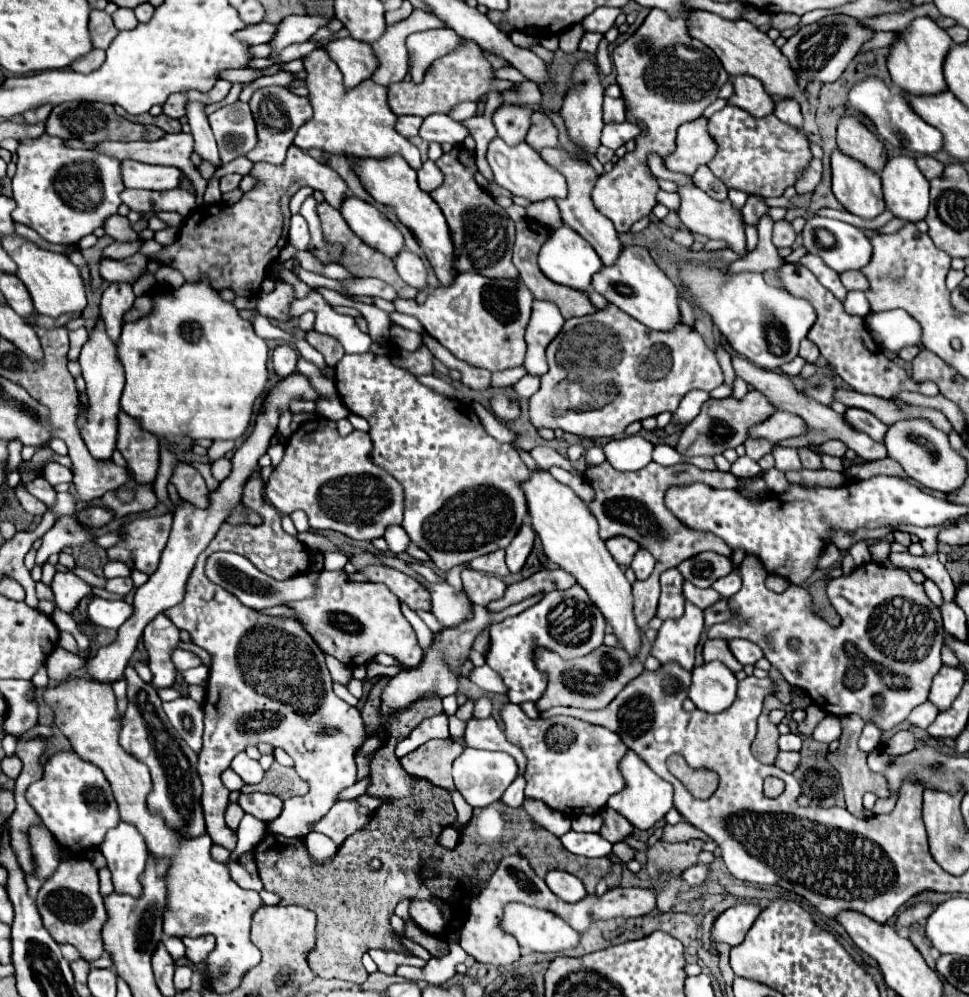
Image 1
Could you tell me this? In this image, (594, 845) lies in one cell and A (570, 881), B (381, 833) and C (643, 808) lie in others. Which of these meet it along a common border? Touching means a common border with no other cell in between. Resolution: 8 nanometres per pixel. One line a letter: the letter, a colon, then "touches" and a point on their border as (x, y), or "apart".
A: apart
B: touches (579, 854)
C: apart

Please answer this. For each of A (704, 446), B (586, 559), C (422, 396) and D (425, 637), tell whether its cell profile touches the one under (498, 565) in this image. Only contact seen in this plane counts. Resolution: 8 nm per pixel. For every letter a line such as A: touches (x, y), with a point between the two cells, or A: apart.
A: apart
B: apart
C: touches (486, 554)
D: apart

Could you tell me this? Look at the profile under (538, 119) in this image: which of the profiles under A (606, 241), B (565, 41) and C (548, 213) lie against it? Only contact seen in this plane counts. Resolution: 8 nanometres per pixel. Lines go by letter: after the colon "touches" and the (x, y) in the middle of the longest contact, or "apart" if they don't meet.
A: touches (547, 147)
B: apart
C: apart

